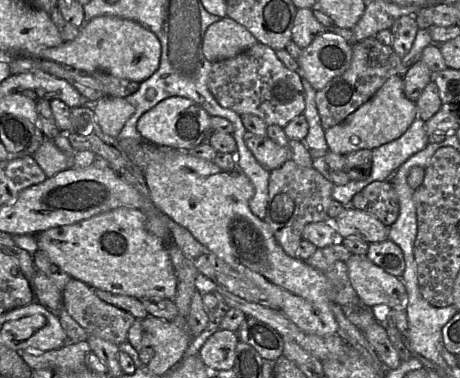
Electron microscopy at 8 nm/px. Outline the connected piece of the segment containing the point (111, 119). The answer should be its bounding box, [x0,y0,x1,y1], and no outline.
[93,96,135,138]

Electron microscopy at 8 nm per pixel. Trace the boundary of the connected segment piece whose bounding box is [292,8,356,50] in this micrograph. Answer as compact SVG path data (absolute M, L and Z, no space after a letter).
M298 9L292 27L292 41L301 49L307 48L318 36L334 33L342 36L350 44L354 44L352 29L339 28L335 25L327 27L319 23L313 15L313 9Z

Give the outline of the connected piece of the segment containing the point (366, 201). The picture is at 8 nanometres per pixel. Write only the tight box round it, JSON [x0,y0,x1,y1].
[350,181,398,227]

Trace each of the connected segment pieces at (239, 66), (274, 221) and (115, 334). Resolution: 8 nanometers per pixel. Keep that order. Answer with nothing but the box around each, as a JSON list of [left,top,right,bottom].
[[208,42,305,128],[264,159,334,258],[62,278,135,345]]

